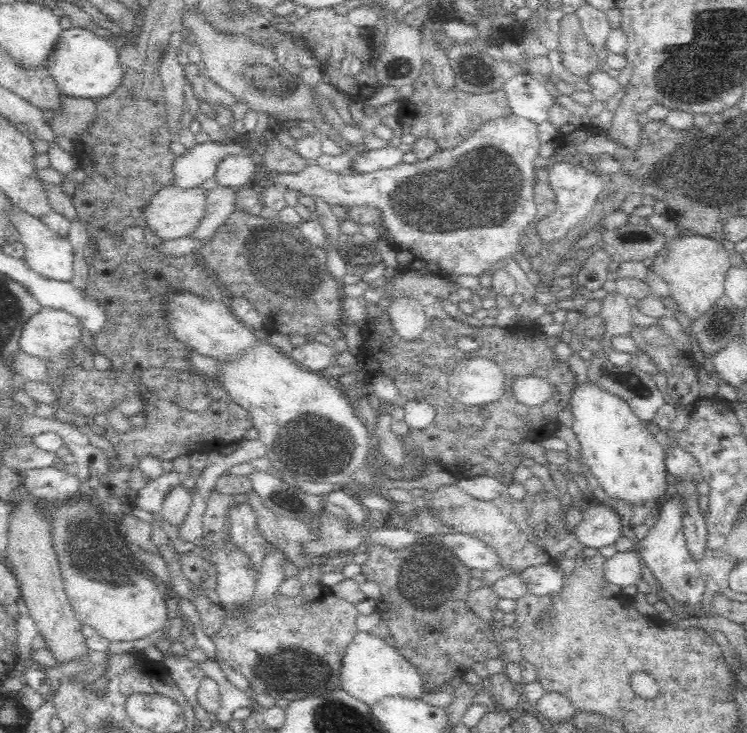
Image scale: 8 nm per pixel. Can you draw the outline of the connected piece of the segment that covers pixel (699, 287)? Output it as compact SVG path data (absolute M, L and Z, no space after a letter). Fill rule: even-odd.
M688 233L685 237L670 241L667 245L664 245L650 261L649 268L668 283L670 296L679 304L685 319L698 318L718 298L725 294L724 278L726 278L726 272L731 267L728 259L730 258L730 253L716 239L708 238L706 235Z

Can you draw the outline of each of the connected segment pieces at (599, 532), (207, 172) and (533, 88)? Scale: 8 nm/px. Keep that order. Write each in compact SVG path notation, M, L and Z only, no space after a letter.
M592 500L581 507L582 521L576 526L575 536L584 547L599 550L614 545L623 536L621 518L616 510Z
M231 140L218 144L213 141L196 144L182 156L178 156L173 164L173 180L176 185L190 189L200 187L210 178L215 178L220 162L228 156L243 154L244 146Z
M525 71L510 78L503 90L512 112L538 125L547 120L549 108L555 104L545 85Z

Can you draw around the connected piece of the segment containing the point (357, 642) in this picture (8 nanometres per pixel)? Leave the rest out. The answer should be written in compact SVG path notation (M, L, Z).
M358 632L350 640L340 658L338 678L342 690L367 705L389 696L420 699L424 693L422 679L414 666L398 654L392 645L387 645L384 639L372 636L369 632Z

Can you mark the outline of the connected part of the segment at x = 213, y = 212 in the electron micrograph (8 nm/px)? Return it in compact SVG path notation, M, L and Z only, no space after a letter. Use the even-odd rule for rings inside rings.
M220 185L210 189L206 194L206 202L204 202L204 214L202 214L198 226L192 232L188 232L186 237L190 237L200 244L204 244L212 237L214 231L237 209L234 206L237 191Z

